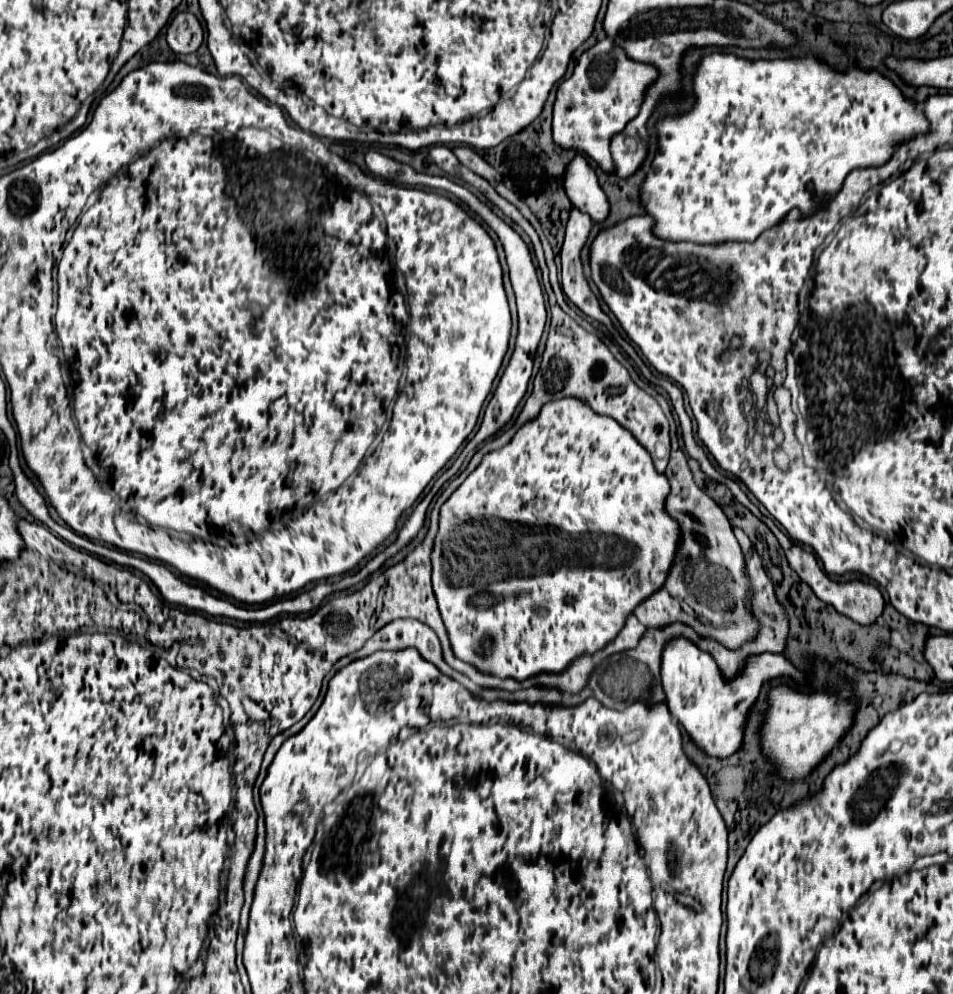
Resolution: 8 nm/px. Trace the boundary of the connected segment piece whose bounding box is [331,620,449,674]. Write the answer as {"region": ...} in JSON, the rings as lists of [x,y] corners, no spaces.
{"region":[[[393,620],[381,630],[377,630],[354,657],[341,658],[331,672],[336,673],[353,660],[369,656],[377,650],[405,650],[405,648],[415,648],[421,654],[421,658],[437,666],[441,674],[445,674],[445,670],[449,668],[441,658],[439,638],[435,636],[435,632],[431,632],[431,628],[419,624],[417,620]]]}

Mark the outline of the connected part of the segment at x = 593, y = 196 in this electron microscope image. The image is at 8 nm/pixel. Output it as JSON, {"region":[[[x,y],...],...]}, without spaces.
{"region":[[[581,154],[571,160],[563,178],[567,196],[581,212],[589,214],[595,222],[603,222],[609,216],[609,200],[601,190],[595,172],[589,168],[587,160]]]}

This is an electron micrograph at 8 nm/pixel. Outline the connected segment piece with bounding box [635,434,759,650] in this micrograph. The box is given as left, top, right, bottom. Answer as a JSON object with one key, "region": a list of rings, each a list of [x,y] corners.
{"region":[[[675,434],[667,478],[671,484],[667,512],[671,512],[671,516],[675,516],[683,528],[679,560],[675,562],[675,568],[671,568],[671,576],[667,578],[665,588],[655,592],[647,604],[641,604],[635,610],[635,616],[647,628],[663,628],[675,622],[683,622],[691,626],[701,638],[717,640],[729,650],[739,650],[745,642],[755,640],[759,634],[759,622],[747,606],[751,590],[743,550],[723,510],[695,484]]]}

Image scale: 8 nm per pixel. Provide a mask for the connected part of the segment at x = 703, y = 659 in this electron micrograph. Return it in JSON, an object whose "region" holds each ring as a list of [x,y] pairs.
{"region":[[[671,640],[661,658],[661,686],[669,700],[669,712],[701,752],[719,760],[743,748],[743,728],[763,684],[783,676],[791,678],[795,684],[807,684],[807,678],[781,654],[751,656],[745,672],[731,682],[725,682],[715,660],[689,640]]]}

